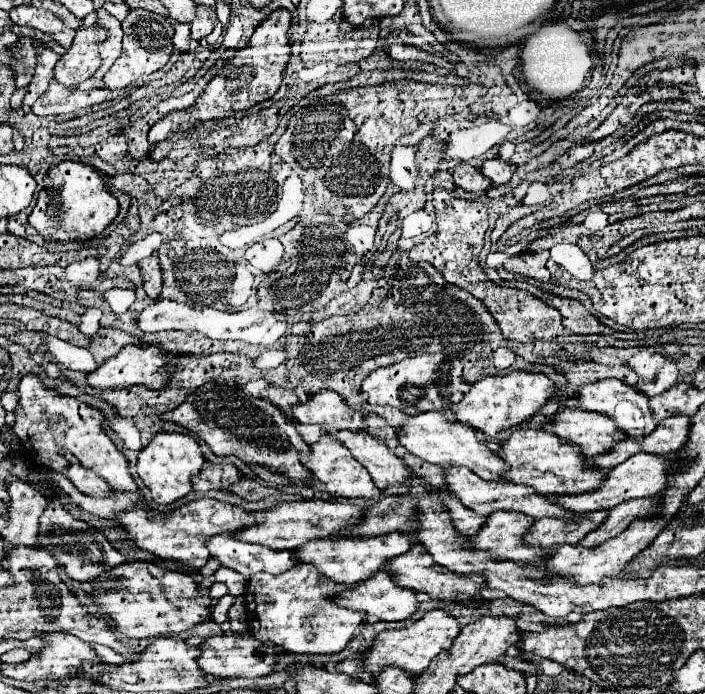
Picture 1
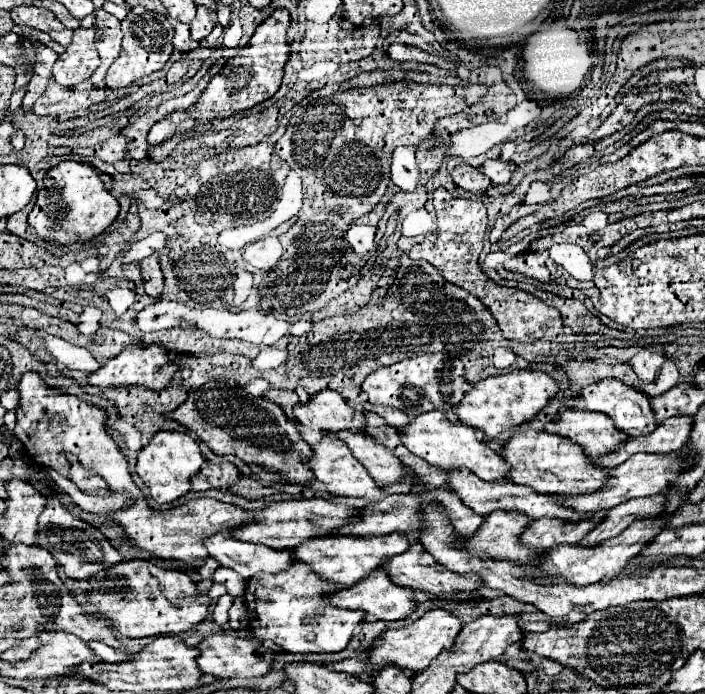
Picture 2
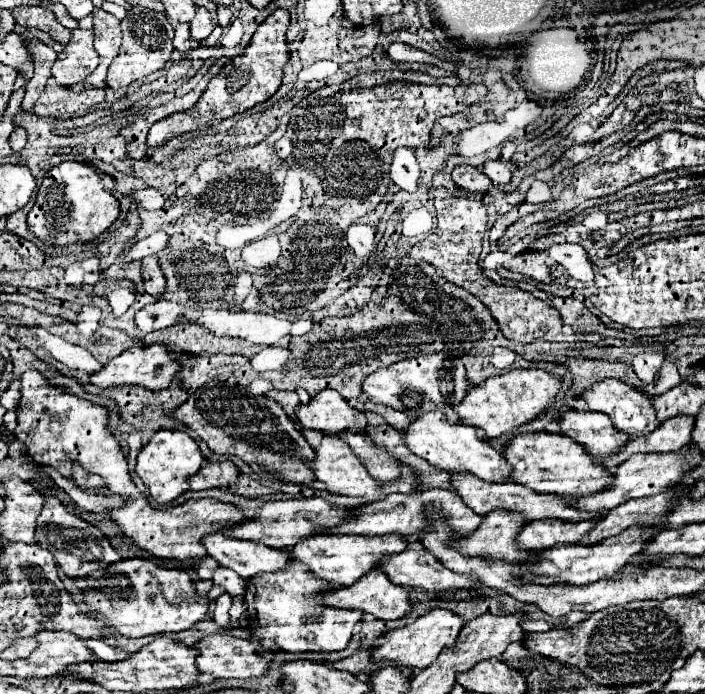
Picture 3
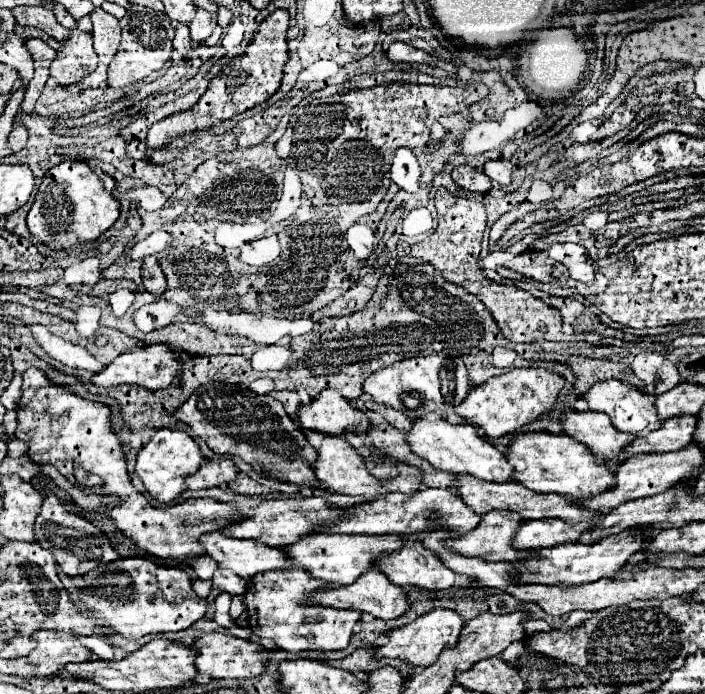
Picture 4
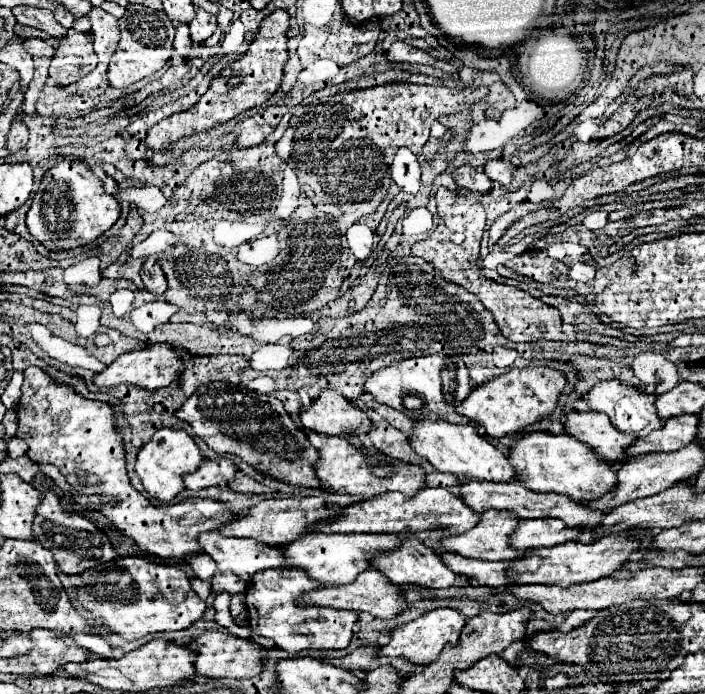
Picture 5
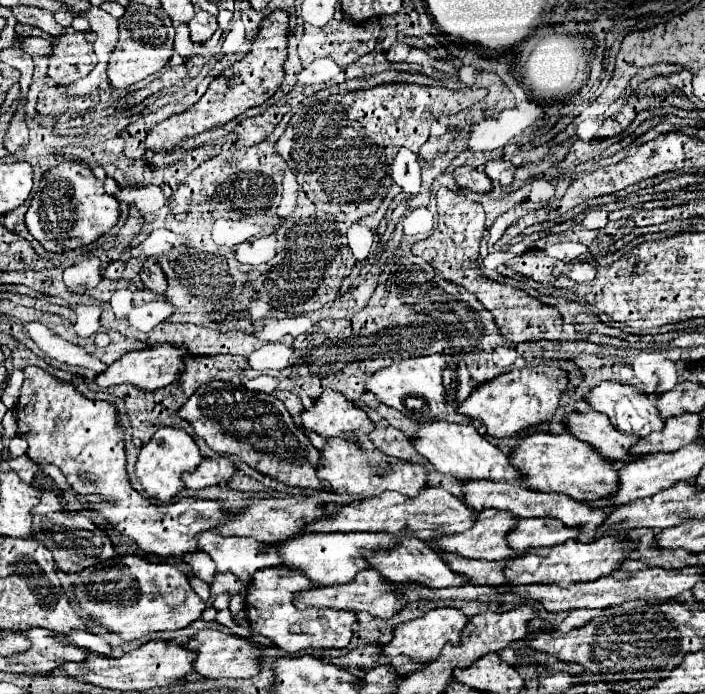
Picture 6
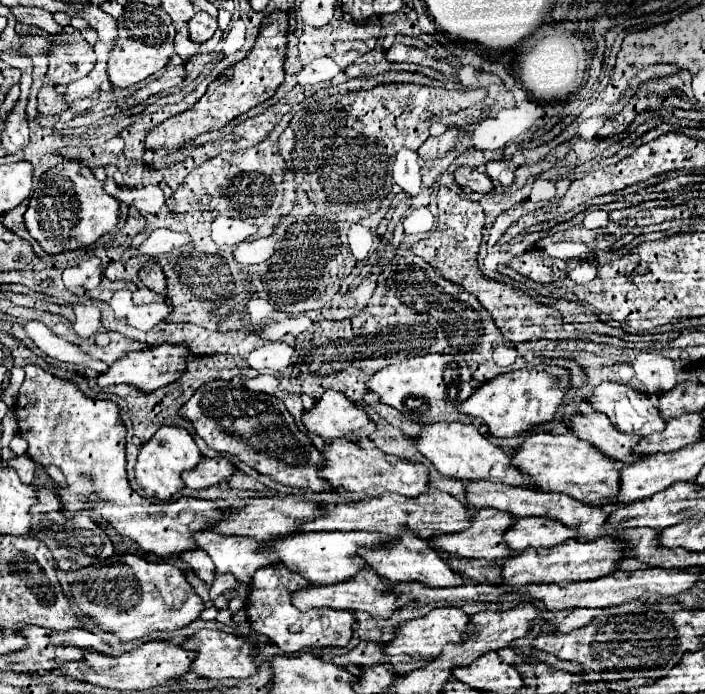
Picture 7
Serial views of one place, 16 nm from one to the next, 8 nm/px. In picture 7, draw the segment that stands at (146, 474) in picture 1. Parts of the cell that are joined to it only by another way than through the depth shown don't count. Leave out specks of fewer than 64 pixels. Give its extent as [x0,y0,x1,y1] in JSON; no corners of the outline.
[136,426,202,500]

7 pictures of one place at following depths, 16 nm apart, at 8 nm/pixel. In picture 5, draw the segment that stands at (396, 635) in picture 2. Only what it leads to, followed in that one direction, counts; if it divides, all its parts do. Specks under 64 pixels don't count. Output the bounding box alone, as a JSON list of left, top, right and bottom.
[378,608,466,666]

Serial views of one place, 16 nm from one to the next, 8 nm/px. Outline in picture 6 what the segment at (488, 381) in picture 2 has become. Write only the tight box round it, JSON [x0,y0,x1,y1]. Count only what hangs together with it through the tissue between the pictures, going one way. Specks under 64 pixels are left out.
[456,366,568,438]

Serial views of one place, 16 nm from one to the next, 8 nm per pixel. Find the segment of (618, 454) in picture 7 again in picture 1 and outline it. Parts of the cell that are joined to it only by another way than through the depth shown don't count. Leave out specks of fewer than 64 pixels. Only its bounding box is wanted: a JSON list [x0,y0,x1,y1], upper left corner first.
[550,408,624,458]

